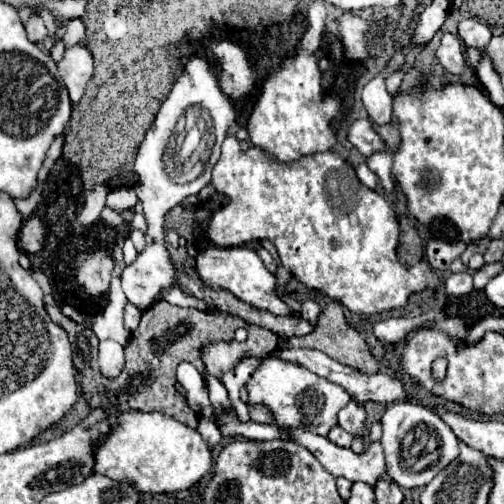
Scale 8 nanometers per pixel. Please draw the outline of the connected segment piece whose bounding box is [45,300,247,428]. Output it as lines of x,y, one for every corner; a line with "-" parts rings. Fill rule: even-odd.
157,300
151,308
147,308
141,316
141,324
131,334
131,342
125,348
125,368
115,380
107,380
101,376
97,366
97,338
91,328
85,328
71,318
63,316
59,308
45,306
49,318
67,330
73,362
79,372
79,380
83,384
83,396
91,408
107,408
119,406
121,410
141,410
141,412
161,412
171,416
191,428
197,428
197,414
189,408
185,398
175,390
175,368
181,360
199,360
199,348
203,344
211,344
215,340
233,340
233,332
239,326
247,326
237,316
227,316
223,312
199,312
195,308
173,306
165,300
-
181,322
189,324
189,330
179,334
173,340
163,340
167,332
175,330
-
155,342
159,342
159,350
155,350

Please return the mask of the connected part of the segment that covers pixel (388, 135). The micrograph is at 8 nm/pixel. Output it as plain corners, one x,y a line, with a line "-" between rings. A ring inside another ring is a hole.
385,124
385,126
377,126
377,132
381,134
381,138
383,138
383,142
389,146
389,150
397,152
399,142
401,142
397,128
395,128
393,124

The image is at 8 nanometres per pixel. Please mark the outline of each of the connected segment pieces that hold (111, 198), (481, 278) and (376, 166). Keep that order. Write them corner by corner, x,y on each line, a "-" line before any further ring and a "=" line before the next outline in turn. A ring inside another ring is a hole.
119,188
119,190
111,190
107,196
107,206
113,208
115,212
127,212
131,208
135,208
139,202
137,194
131,188
=
485,266
485,268
481,268
475,276
473,276
473,290
483,290
485,286
487,286
487,282
493,278
493,270
491,270
491,266
=
375,152
375,154
371,154
367,158
367,166
379,176
379,180
385,186
385,190
395,196
395,184
391,180
391,166
393,166
391,154
389,152

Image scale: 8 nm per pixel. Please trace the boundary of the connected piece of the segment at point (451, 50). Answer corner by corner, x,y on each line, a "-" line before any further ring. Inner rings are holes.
443,32
441,46
437,50
437,58
443,64
443,68
453,72
453,74
461,74
461,72
469,70
469,66
465,62
465,56
463,56
461,40
457,36
449,34
449,32

